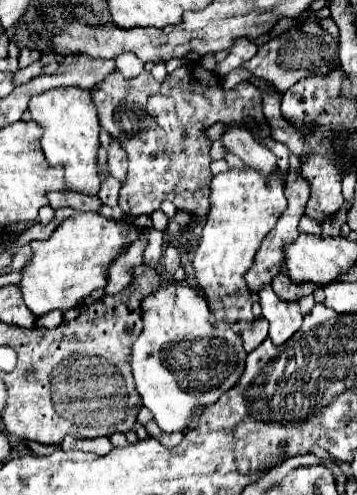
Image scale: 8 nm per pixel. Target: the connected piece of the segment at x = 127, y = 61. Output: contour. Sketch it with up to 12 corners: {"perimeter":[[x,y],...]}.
{"perimeter":[[133,53],[116,57],[116,67],[126,77],[142,73],[144,63]]}

